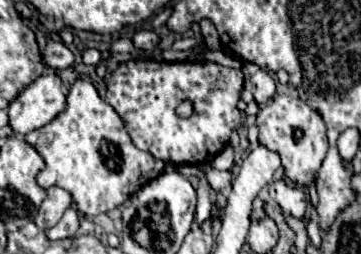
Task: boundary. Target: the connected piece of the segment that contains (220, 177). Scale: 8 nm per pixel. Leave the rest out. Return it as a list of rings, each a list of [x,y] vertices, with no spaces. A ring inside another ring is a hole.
[[[209,169],[207,179],[209,179],[209,185],[211,185],[215,191],[221,191],[221,189],[225,189],[225,187],[231,185],[231,173],[229,173],[229,171]]]

